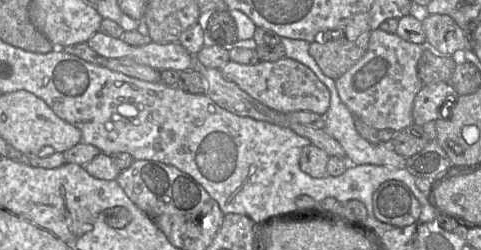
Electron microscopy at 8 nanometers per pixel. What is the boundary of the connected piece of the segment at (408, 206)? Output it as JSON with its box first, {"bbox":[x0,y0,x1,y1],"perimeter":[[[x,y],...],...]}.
{"bbox":[372,180,422,228],"perimeter":[[[389,180],[373,194],[372,208],[380,222],[404,228],[418,223],[422,205],[405,183]]]}

